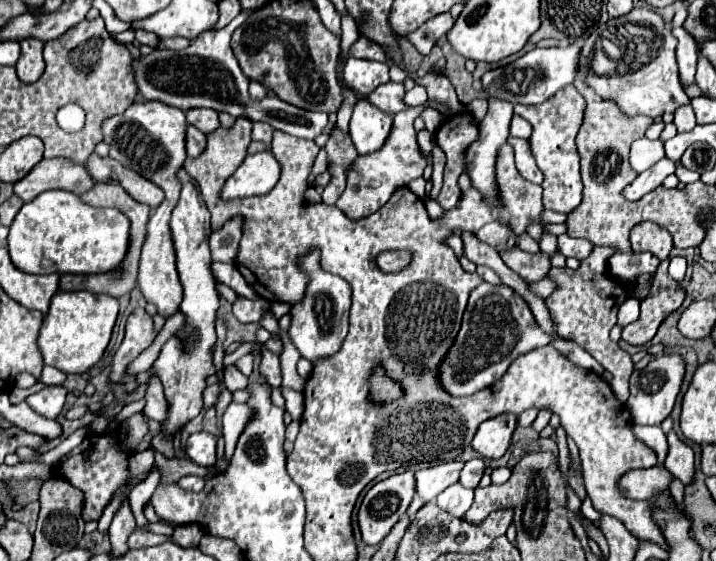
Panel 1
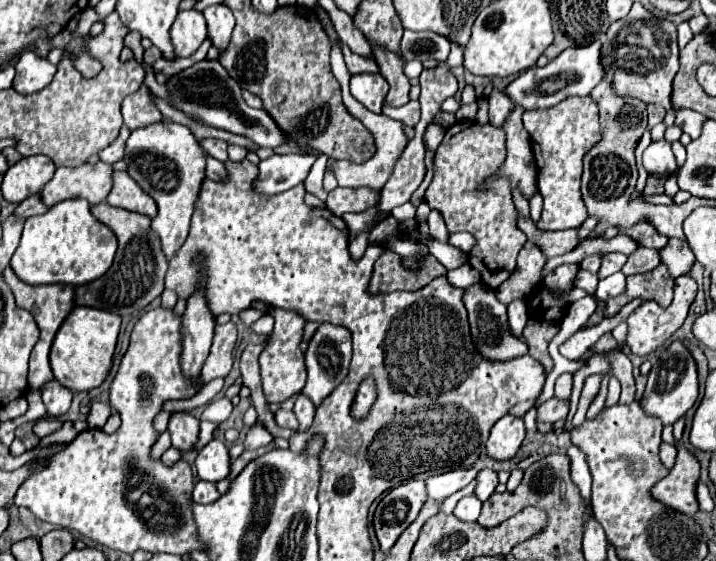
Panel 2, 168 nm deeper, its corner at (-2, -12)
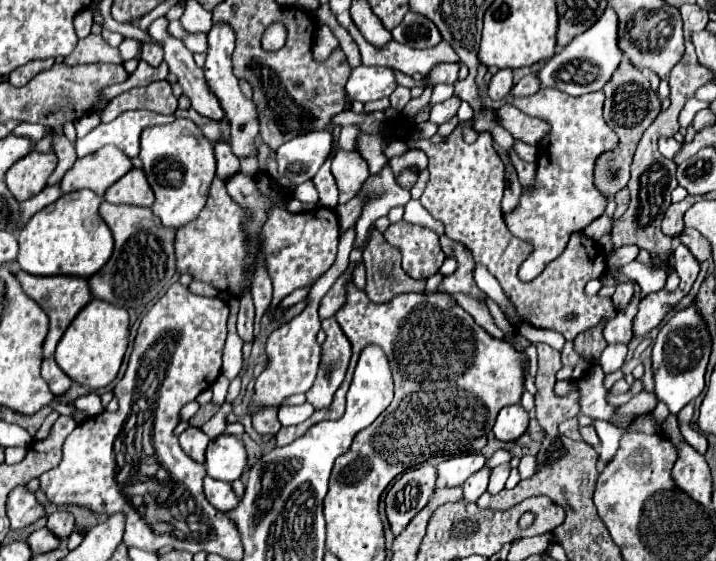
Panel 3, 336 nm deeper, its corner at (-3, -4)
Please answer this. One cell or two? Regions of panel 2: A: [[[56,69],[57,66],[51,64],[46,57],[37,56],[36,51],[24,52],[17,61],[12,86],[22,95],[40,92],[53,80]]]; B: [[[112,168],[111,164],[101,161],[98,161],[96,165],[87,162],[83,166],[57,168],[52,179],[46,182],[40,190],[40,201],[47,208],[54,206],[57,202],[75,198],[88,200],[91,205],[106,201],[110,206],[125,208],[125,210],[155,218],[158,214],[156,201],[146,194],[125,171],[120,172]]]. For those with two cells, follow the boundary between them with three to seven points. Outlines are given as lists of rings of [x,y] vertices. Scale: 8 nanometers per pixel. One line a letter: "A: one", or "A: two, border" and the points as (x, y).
A: one
B: two, border (113, 170), (111, 174), (111, 187), (105, 197), (106, 200)

